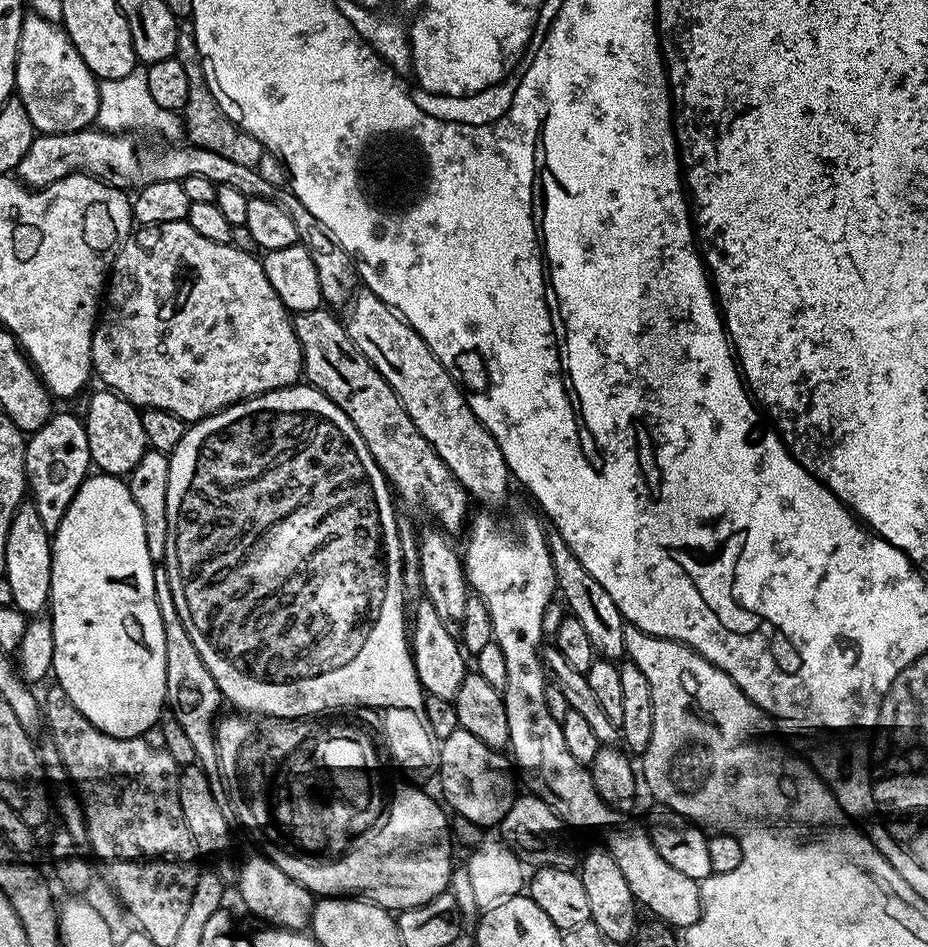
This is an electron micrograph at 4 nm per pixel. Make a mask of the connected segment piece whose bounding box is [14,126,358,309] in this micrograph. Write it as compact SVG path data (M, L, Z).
M96 126L83 128L81 132L36 134L30 142L30 150L22 154L22 162L18 162L14 172L20 183L32 190L45 188L76 173L94 176L103 184L121 190L145 188L150 182L163 180L183 182L191 176L201 176L217 186L221 184L230 186L249 198L257 196L271 200L274 197L286 210L286 214L294 218L294 226L300 235L299 243L304 245L310 258L314 258L323 303L333 309L340 307L343 309L353 299L358 288L358 273L352 257L306 210L306 206L298 202L298 198L290 190L276 193L275 186L260 173L259 167L241 166L238 162L230 162L230 158L222 158L222 154L210 154L210 150L191 146L179 148L181 145L176 142L147 144L138 137L139 135L131 132L106 132Z

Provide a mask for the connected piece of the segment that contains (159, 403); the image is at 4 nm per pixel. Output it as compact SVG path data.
M187 220L140 226L116 249L116 259L112 261L110 275L106 281L106 299L99 309L98 319L92 329L92 371L97 377L100 375L100 380L104 383L101 385L105 389L125 396L141 410L170 410L170 414L178 414L178 418L186 422L205 420L239 400L261 396L264 392L274 391L275 388L291 388L301 379L304 359L292 322L293 317L288 309L280 301L278 294L274 294L270 278L266 278L263 263L253 253L238 250L231 243L210 242L210 238L202 238L202 234L198 234L198 230L194 230L194 226L190 226Z

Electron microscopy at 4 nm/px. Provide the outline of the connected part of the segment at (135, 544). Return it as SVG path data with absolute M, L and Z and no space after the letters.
M103 474L89 475L84 485L78 490L74 502L70 502L70 510L66 510L66 518L62 518L62 526L51 537L52 541L52 594L50 597L50 619L54 634L54 654L52 655L51 675L58 679L58 686L66 690L70 702L78 706L82 715L92 723L97 730L123 740L131 736L144 736L161 723L160 711L165 711L168 695L166 694L166 654L170 650L169 633L162 622L162 614L156 605L156 582L154 562L150 558L150 550L146 550L146 526L142 526L142 510L134 503L127 483L118 476Z

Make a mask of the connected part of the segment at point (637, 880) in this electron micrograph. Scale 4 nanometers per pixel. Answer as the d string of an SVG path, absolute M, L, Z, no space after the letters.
M643 827L610 829L606 846L610 854L614 854L614 862L618 862L626 882L630 882L630 890L641 909L649 908L657 921L676 930L689 928L699 922L700 914L704 911L700 901L700 884L694 878L686 878L686 874L674 870L674 866L664 861L662 854L654 850Z

